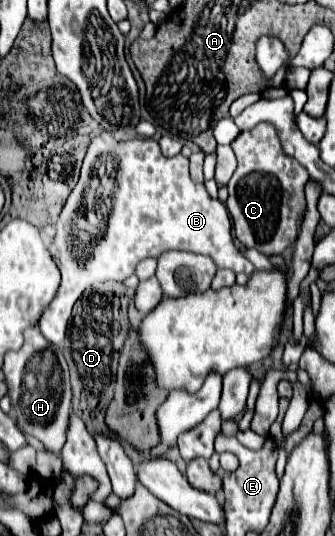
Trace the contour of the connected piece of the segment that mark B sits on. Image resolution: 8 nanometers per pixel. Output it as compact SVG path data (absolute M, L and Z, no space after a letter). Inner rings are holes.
M107 132L95 136L87 148L79 182L57 218L57 234L51 244L51 256L61 270L61 288L39 320L41 334L51 344L59 346L65 340L71 324L71 308L89 286L107 280L123 282L133 274L139 260L157 258L165 250L189 250L205 254L213 258L217 268L231 268L235 274L251 274L251 270L255 270L253 264L233 244L231 218L225 204L211 198L203 184L195 184L189 178L189 160L185 156L177 154L173 158L165 158L159 150L159 144L151 138L115 142L115 138ZM107 153L119 160L115 200L112 201L109 212L108 227L96 238L93 258L89 262L79 262L71 252L71 244L75 238L73 220L83 216L83 190L89 186L90 176L95 171L100 156Z

